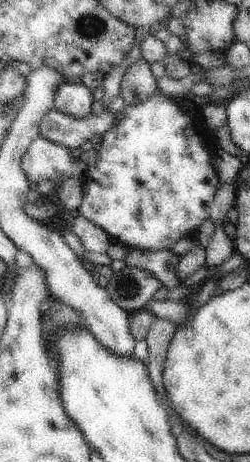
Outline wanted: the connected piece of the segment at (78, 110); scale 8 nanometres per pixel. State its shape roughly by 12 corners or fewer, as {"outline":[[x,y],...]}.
{"outline":[[61,83],[54,109],[84,118],[94,97],[83,84]]}

